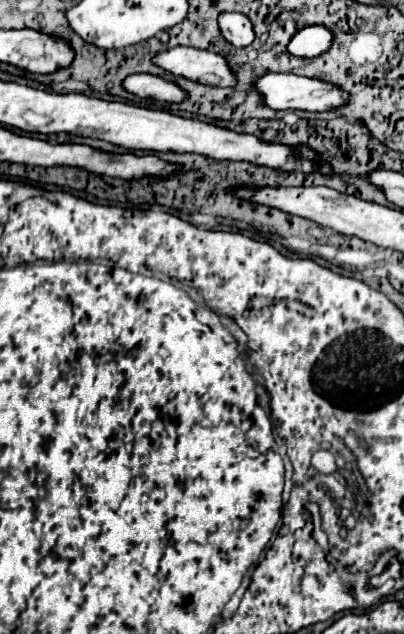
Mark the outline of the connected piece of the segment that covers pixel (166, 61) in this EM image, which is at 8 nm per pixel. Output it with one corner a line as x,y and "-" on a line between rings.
176,46
172,50
154,54
152,64
174,76
184,76
192,82
208,86
232,86
236,82
226,60
208,50

